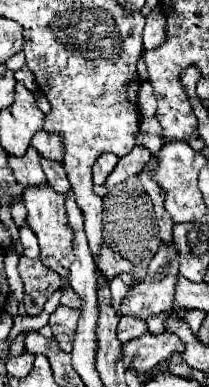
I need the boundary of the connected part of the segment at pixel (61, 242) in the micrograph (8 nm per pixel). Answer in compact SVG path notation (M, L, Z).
M40 185L40 187L26 187L22 201L28 209L26 223L38 237L40 261L44 265L48 265L48 269L56 271L62 279L66 279L68 269L74 261L74 253L72 253L72 229L68 225L68 217L66 217L66 209L64 209L64 197L58 195L50 185Z

